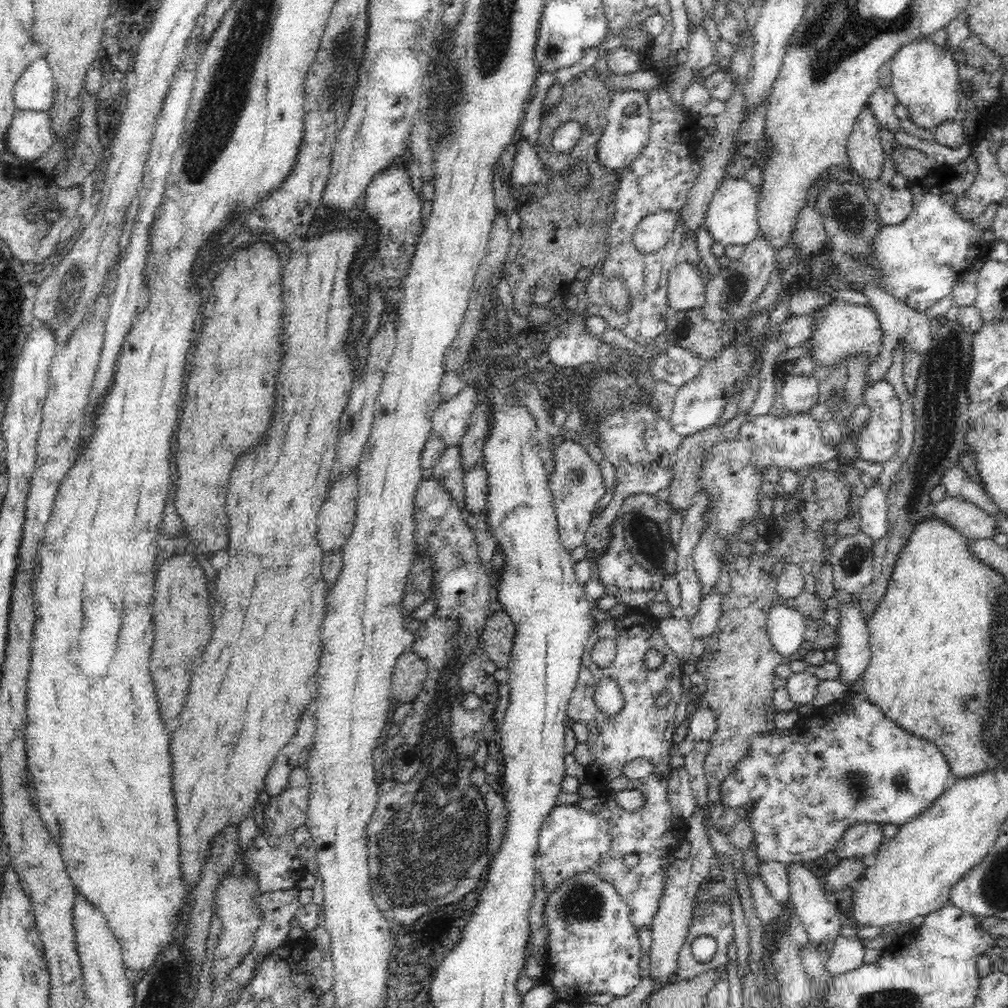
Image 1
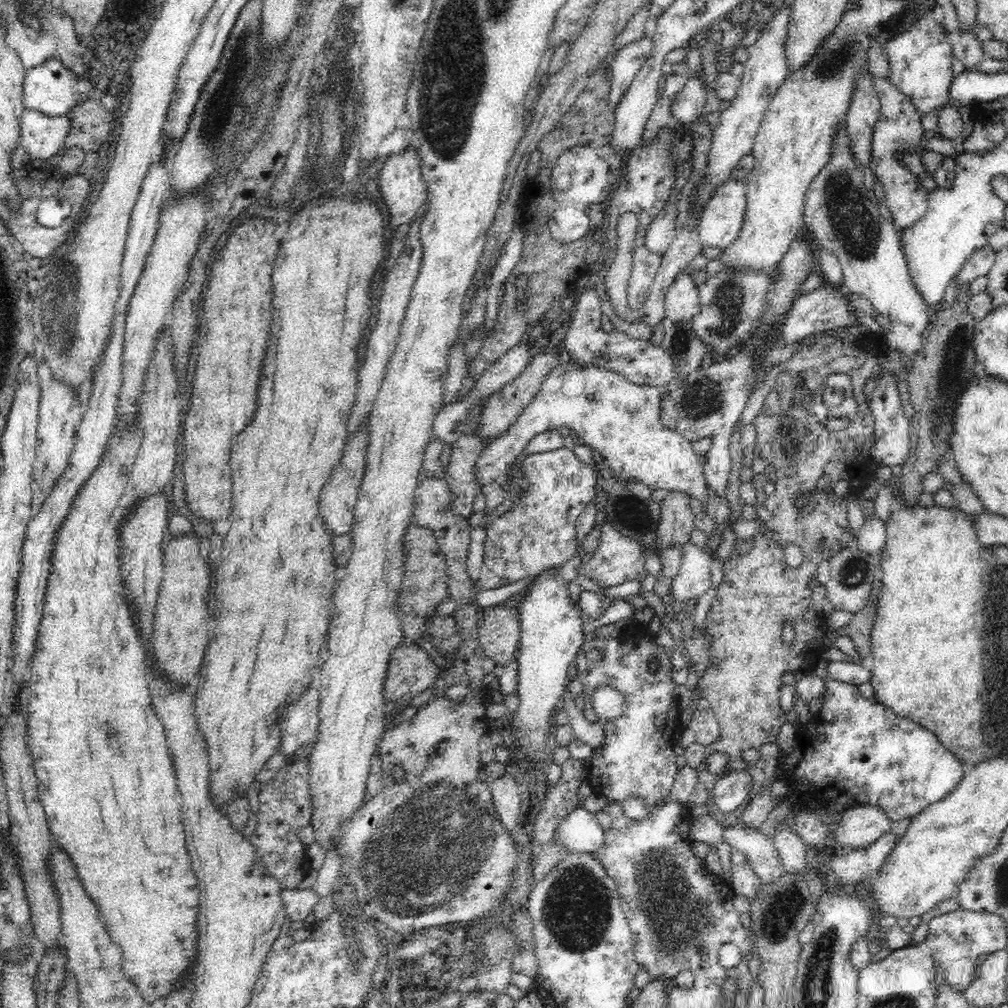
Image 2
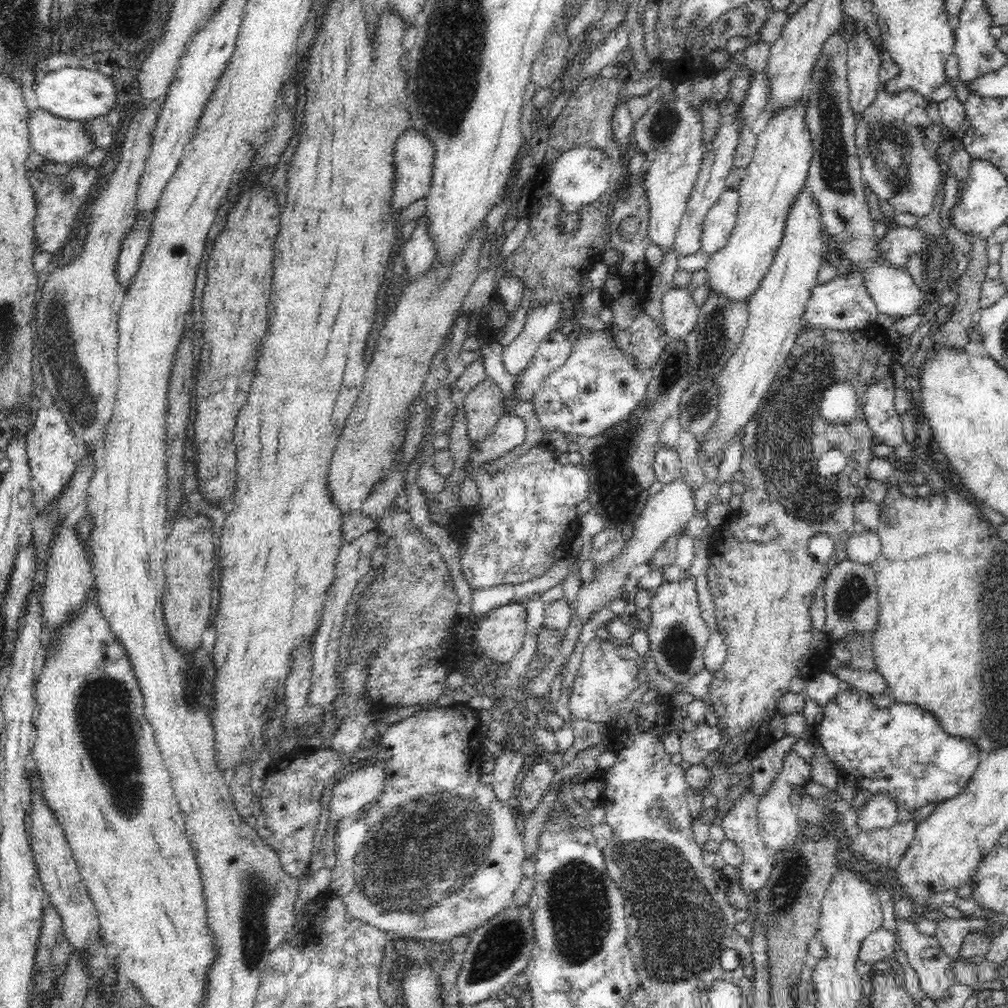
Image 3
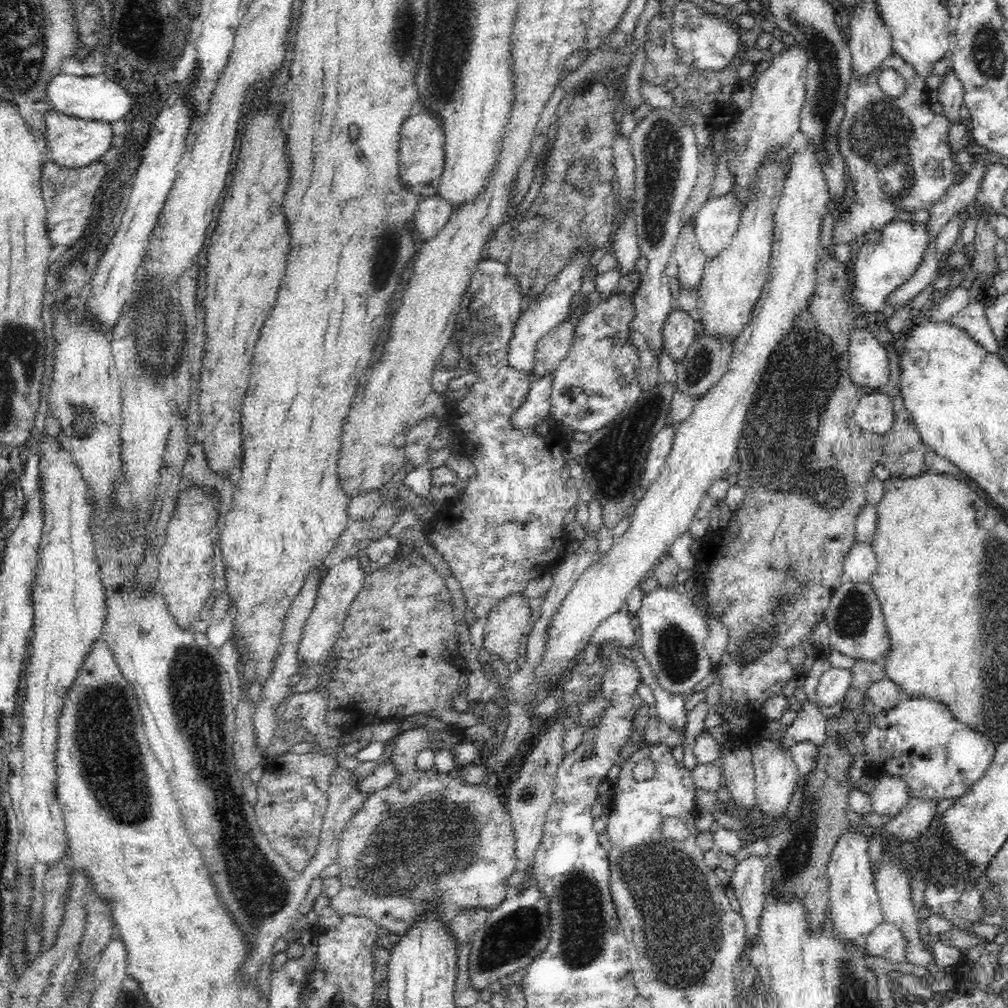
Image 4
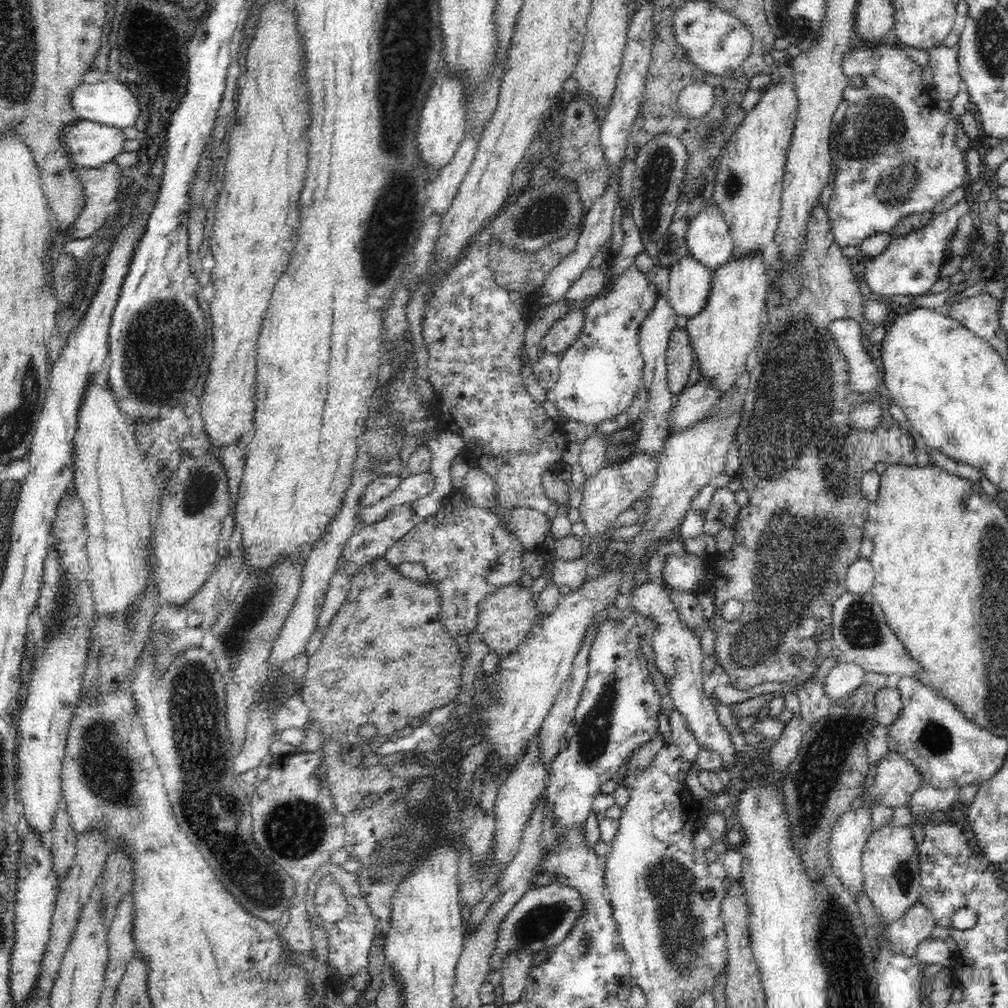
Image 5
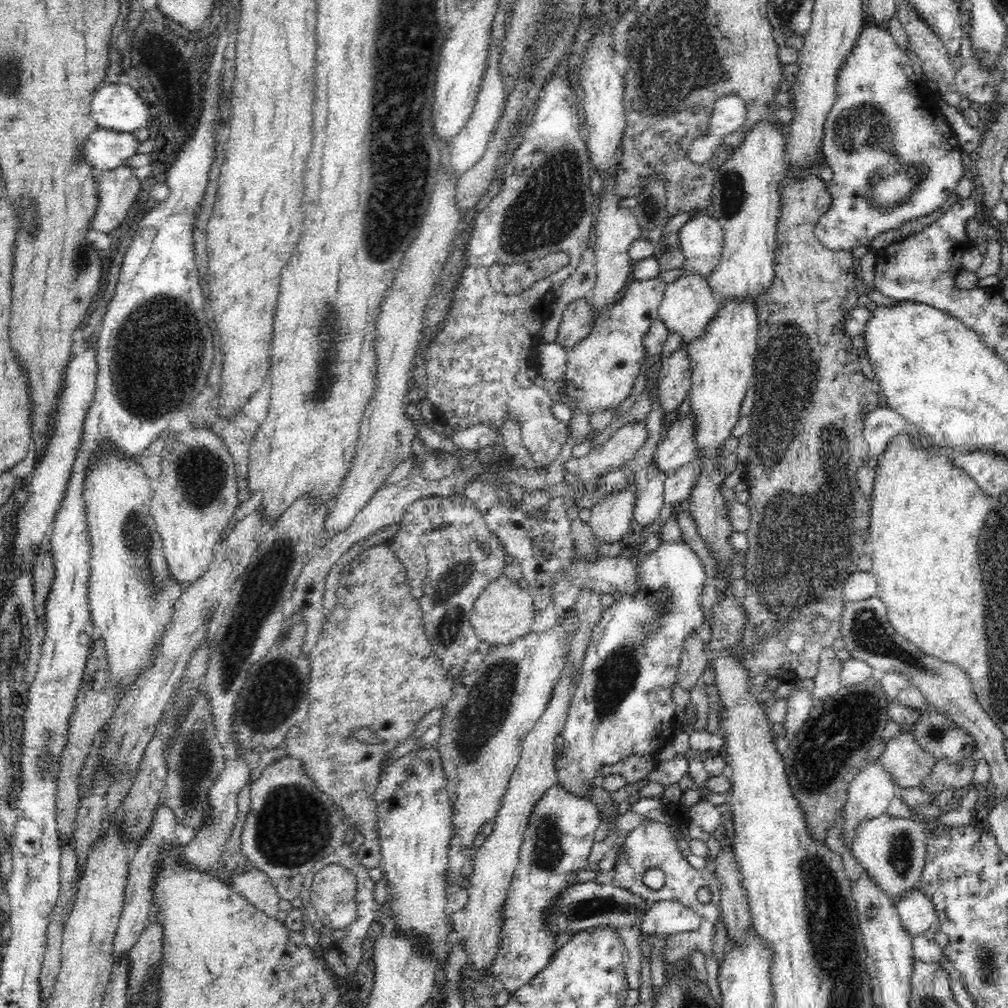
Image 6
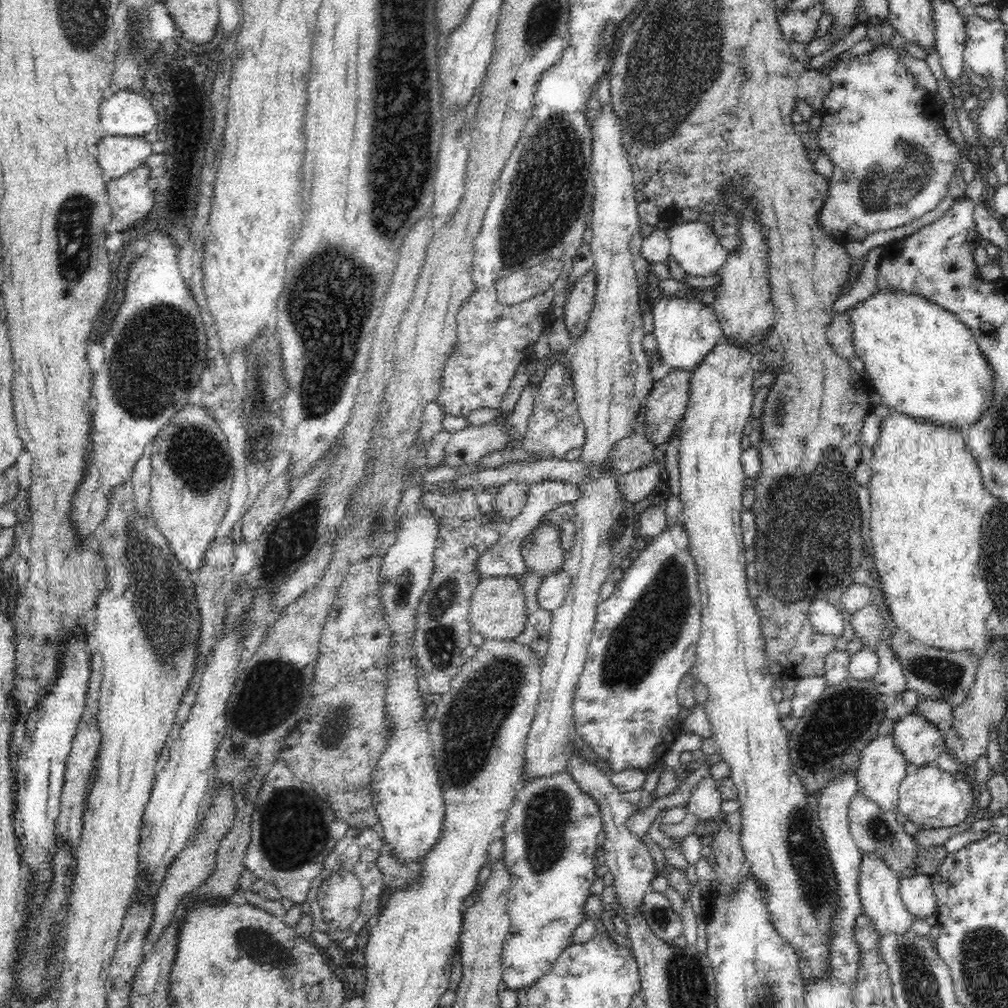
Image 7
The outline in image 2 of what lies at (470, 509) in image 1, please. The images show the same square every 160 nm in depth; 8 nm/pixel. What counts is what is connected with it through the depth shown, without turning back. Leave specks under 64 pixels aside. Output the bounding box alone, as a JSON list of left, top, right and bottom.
[475,361,730,524]

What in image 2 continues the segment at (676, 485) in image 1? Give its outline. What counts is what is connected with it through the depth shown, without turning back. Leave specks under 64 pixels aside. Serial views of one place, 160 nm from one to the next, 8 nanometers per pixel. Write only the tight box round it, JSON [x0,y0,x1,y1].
[656,491,696,550]

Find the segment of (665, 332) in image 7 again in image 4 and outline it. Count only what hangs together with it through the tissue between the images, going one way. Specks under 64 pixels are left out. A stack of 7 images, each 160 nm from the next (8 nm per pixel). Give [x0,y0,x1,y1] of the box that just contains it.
[669,219,707,292]

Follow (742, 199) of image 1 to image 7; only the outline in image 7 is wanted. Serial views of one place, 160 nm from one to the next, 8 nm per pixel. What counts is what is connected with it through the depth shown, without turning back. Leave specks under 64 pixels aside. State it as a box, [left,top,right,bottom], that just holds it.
[668,221,727,276]

